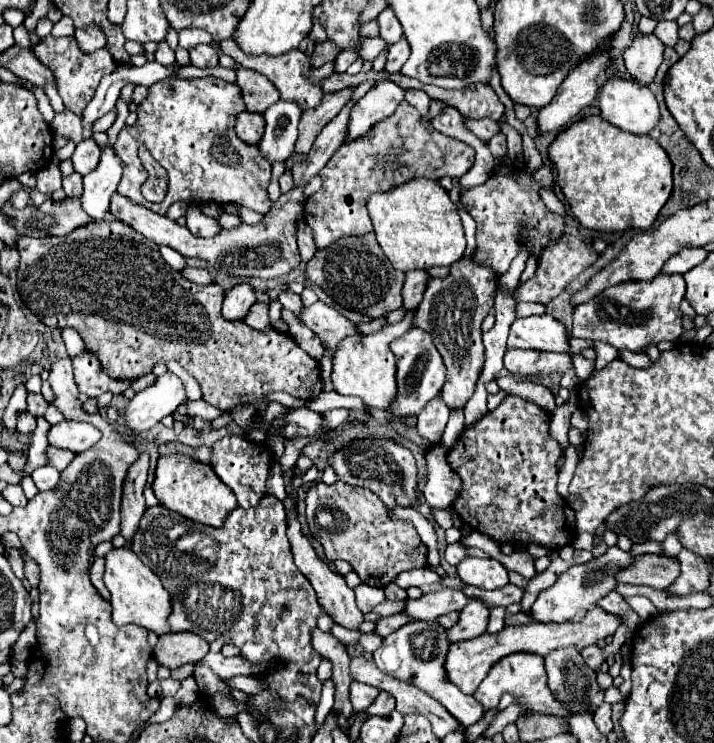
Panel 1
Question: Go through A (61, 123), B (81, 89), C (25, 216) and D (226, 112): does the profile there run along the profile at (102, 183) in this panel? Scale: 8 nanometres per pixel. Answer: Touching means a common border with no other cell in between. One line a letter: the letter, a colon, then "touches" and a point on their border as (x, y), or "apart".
A: apart
B: apart
C: touches (84, 209)
D: touches (122, 167)

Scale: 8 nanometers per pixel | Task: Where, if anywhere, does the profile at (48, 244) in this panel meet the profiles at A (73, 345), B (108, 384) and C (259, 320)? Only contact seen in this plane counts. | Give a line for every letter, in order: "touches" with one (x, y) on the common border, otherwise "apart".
A: touches (78, 333)
B: touches (103, 368)
C: touches (254, 328)

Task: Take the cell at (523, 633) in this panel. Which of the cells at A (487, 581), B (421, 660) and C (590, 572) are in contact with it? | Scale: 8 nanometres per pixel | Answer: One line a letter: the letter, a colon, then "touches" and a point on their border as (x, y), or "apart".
A: apart
B: touches (451, 679)
C: touches (551, 621)

